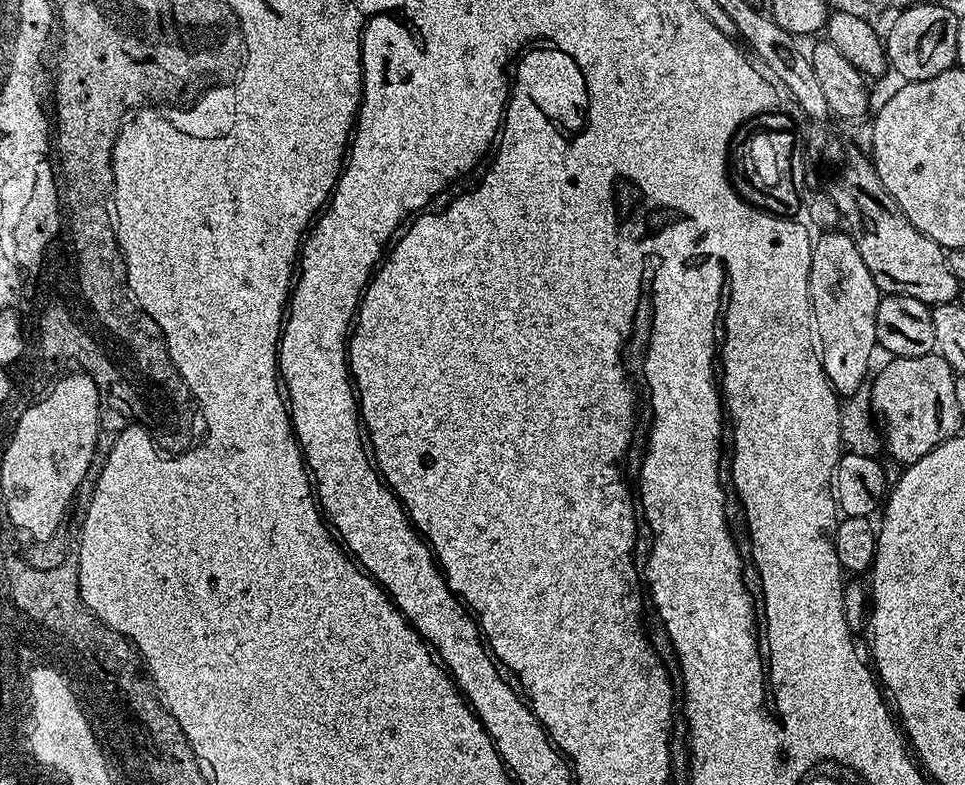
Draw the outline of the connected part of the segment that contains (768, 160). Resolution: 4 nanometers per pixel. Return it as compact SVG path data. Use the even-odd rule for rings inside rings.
M780 110L762 112L746 121L732 136L728 145L728 179L747 204L776 216L792 218L802 208L801 193L806 188L804 156L805 141L795 122Z

